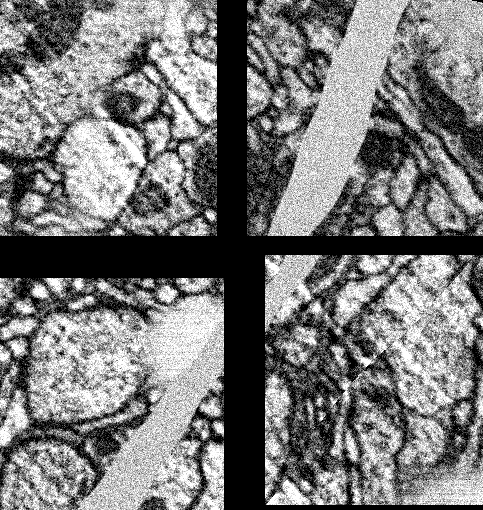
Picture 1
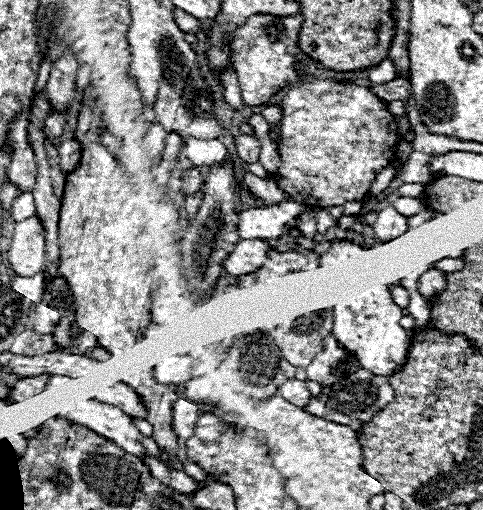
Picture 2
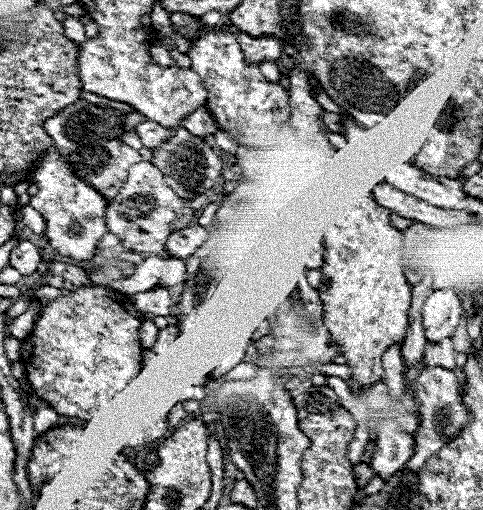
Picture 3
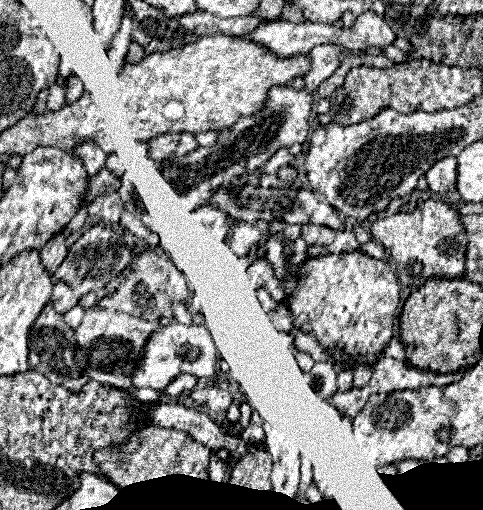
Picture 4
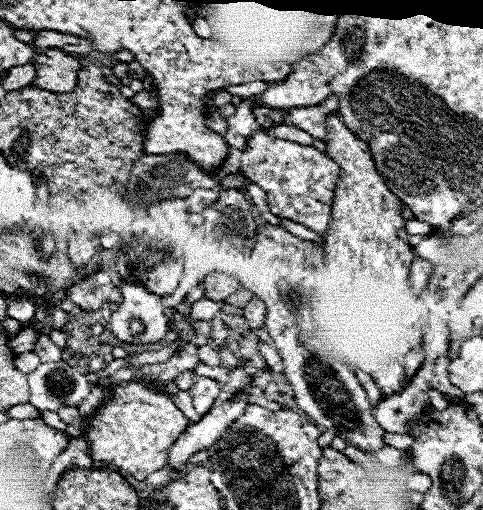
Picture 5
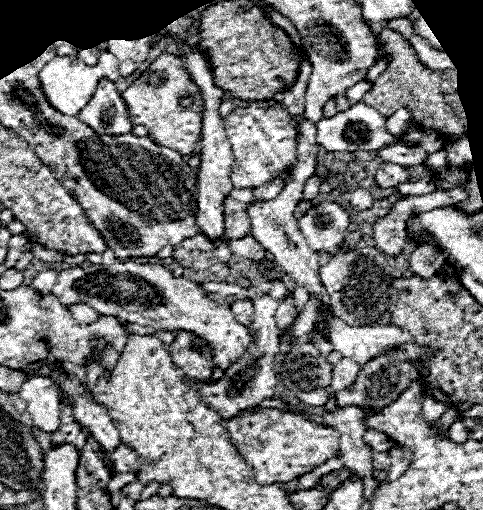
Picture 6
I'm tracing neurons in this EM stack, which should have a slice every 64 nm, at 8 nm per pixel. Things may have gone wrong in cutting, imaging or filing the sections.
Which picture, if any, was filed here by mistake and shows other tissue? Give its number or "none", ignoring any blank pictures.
none

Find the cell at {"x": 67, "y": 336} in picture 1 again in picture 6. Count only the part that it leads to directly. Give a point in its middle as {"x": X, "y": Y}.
{"x": 263, "y": 141}

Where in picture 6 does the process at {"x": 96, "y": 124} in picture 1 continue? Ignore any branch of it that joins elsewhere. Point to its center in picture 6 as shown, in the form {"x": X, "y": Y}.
{"x": 324, "y": 226}

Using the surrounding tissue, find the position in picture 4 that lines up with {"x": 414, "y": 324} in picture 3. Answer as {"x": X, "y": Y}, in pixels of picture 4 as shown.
{"x": 250, "y": 23}

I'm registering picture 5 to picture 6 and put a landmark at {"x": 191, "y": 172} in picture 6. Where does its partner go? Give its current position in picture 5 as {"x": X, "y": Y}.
{"x": 212, "y": 454}

